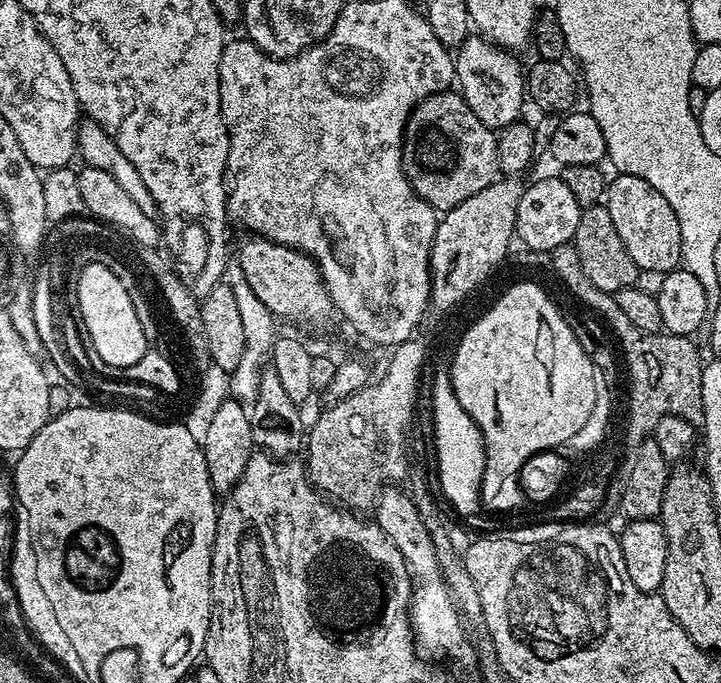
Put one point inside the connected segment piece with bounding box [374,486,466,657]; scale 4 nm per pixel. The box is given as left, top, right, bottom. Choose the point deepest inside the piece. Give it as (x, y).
(438, 630)

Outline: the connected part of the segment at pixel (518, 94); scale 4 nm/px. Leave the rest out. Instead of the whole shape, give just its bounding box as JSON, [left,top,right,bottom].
[454,34,526,130]

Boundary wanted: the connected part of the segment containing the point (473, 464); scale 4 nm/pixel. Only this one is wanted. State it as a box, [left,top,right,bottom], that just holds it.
[433,370,484,518]

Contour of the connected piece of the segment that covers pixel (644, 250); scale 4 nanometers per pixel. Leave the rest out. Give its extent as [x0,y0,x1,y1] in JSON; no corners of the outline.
[606,174,682,274]

